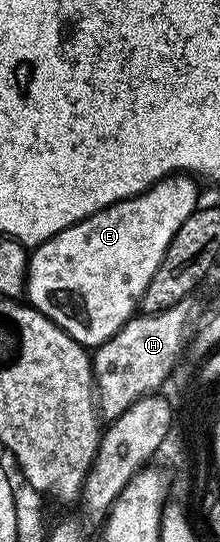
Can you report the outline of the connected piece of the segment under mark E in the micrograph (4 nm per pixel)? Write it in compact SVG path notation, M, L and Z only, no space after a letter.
M169 174L144 192L64 228L64 232L47 242L39 242L33 247L26 268L24 294L29 305L68 332L81 346L97 348L107 342L129 318L135 317L152 276L156 276L156 268L160 268L176 232L180 232L180 224L198 209L197 184L189 174Z

